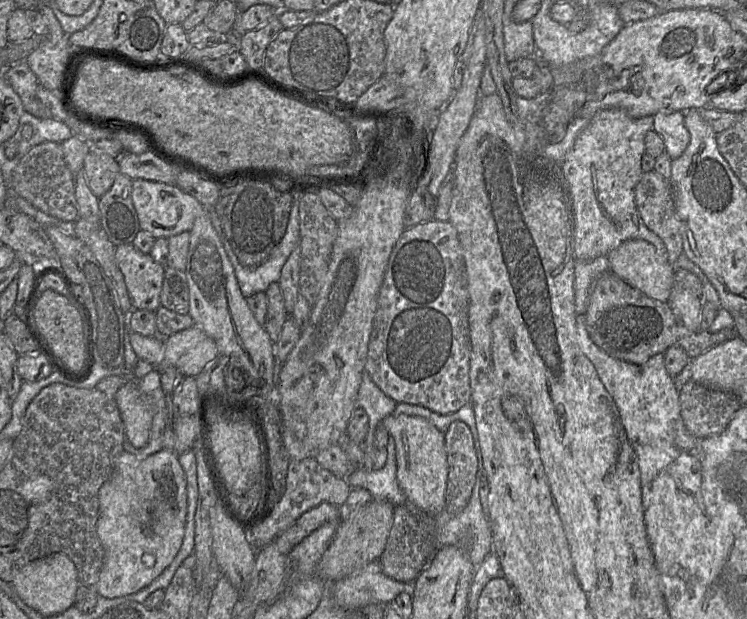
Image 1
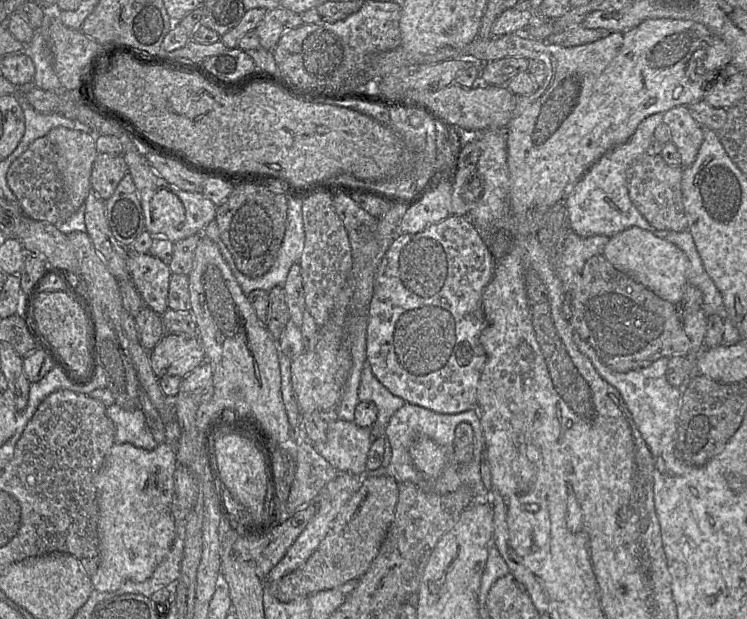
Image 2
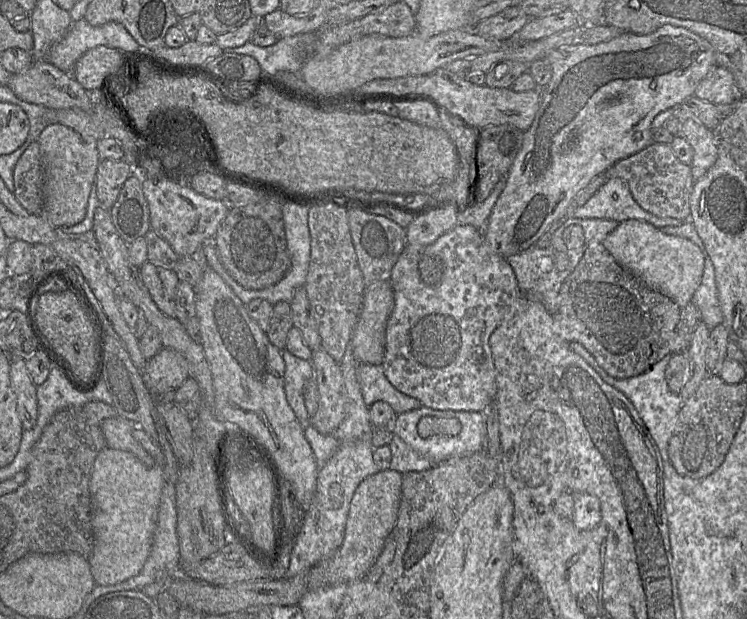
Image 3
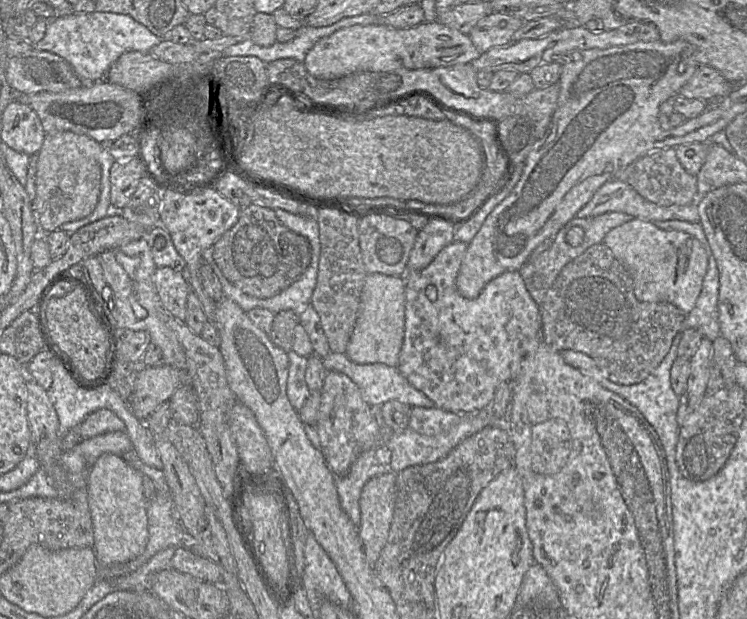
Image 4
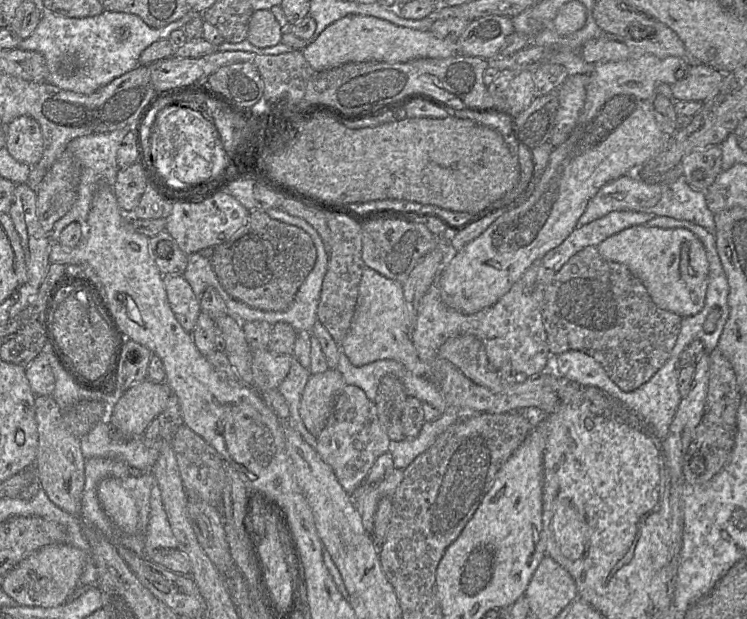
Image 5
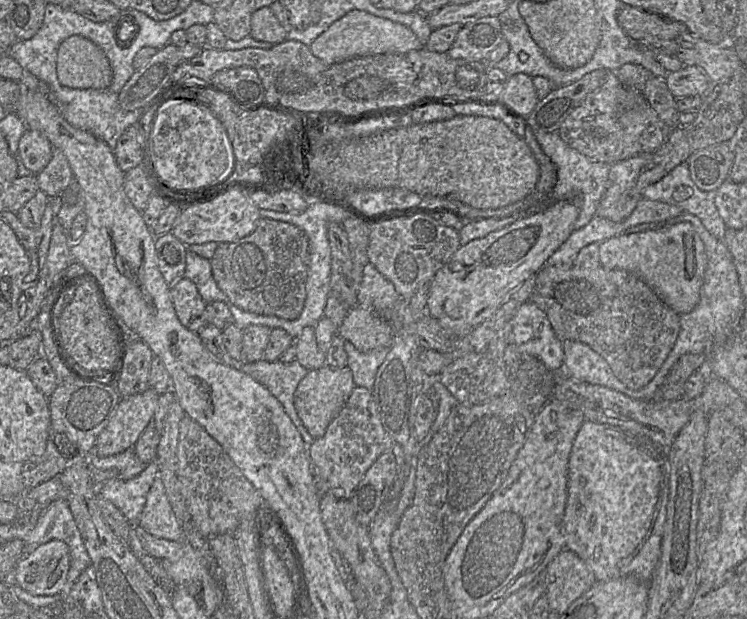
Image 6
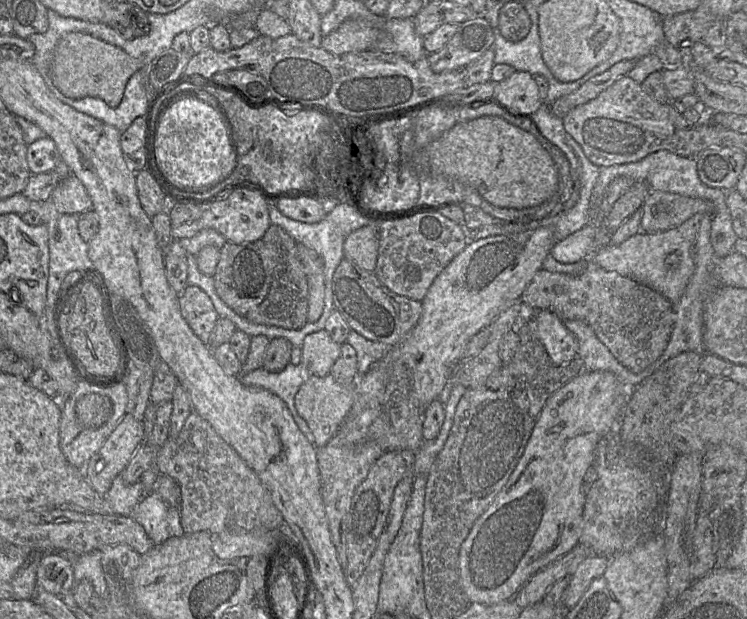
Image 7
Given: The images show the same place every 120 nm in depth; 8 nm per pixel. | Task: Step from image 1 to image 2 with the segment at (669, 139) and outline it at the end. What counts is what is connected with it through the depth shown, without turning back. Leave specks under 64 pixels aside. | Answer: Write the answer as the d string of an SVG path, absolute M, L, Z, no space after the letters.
M677 106L663 113L662 123L671 131L671 142L680 155L680 167L688 168L695 161L704 139L703 128L693 119L688 106Z

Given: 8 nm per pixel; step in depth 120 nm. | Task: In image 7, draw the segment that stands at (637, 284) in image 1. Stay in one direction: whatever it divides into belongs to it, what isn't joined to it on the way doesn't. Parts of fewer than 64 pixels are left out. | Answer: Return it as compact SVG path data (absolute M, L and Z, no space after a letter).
M697 213L680 226L666 231L639 232L621 244L599 249L593 255L593 260L604 270L617 272L652 288L675 305L695 271L694 246L704 216Z

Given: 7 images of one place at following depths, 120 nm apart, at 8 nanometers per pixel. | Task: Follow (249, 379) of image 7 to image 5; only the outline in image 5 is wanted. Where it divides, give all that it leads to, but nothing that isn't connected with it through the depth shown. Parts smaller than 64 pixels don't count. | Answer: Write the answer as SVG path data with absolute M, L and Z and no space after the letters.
M292 357L289 372L277 389L288 404L289 417L287 424L297 431L307 444L315 449L317 438L307 430L299 415L301 396L309 377L309 370L301 366L295 357Z

